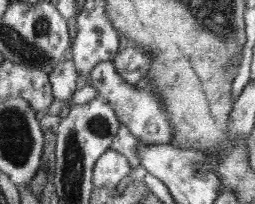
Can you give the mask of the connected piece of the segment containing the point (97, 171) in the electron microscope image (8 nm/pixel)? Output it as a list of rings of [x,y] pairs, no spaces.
[[[109,149],[97,159],[93,167],[93,187],[114,188],[132,170],[125,155]]]

